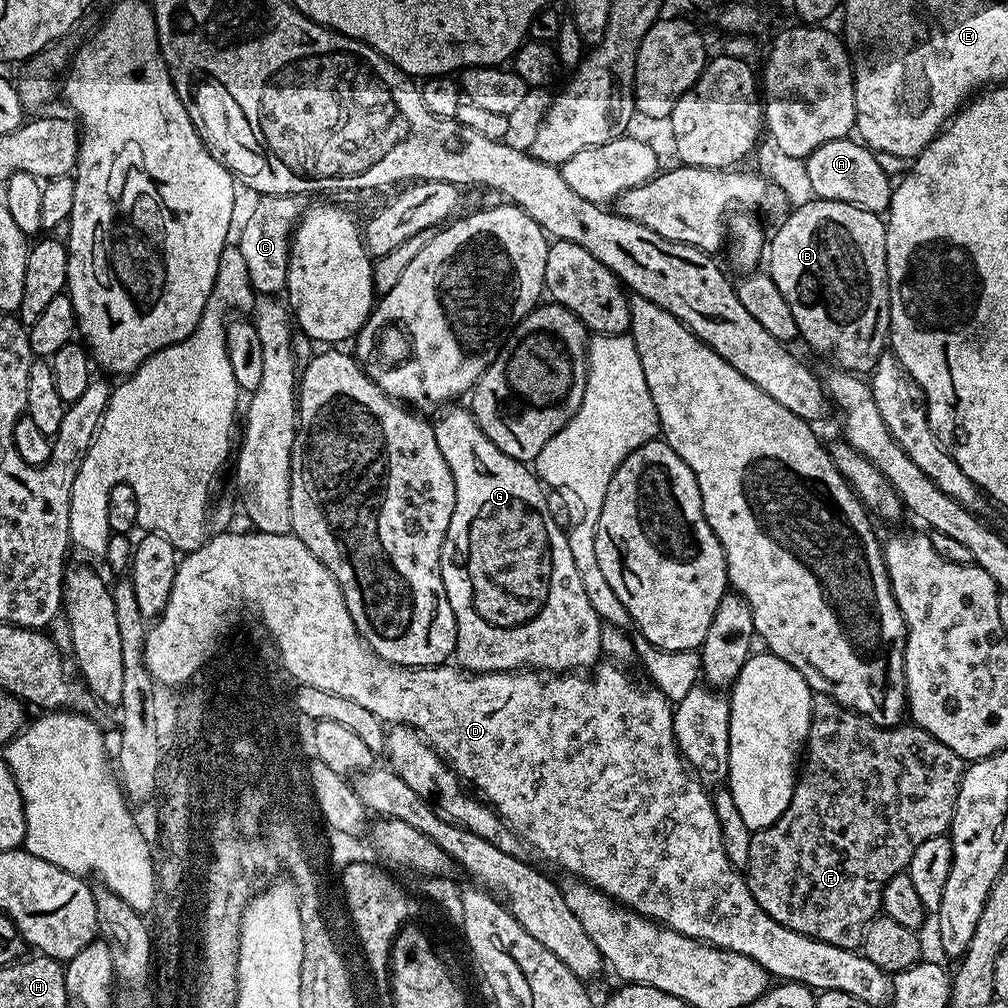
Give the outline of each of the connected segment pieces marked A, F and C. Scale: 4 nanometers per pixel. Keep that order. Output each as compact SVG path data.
M845 138L826 142L826 146L818 146L818 150L814 150L806 157L802 167L804 176L812 187L813 197L846 202L862 210L884 214L887 213L888 204L892 201L893 185L888 184L888 176L884 173L880 160L881 157L859 139Z
M818 692L813 695L812 721L808 731L808 742L802 756L802 767L798 772L796 789L790 798L790 806L786 806L782 818L778 818L778 822L765 828L755 829L750 838L750 858L746 869L748 889L758 902L758 906L762 906L762 910L766 910L766 914L770 914L770 918L774 918L774 922L803 936L826 942L830 946L859 949L864 942L866 926L875 920L881 911L880 903L886 882L890 882L890 878L894 878L899 872L907 869L910 858L914 858L914 850L918 850L918 846L922 846L922 842L935 836L943 836L951 829L952 815L958 802L958 790L964 777L966 761L958 754L954 754L954 750L950 750L950 746L938 742L938 738L931 736L925 728L904 727L879 728L877 724L870 722L866 717L842 708L837 700L831 700L826 694Z
M311 193L292 195L259 195L245 220L236 247L246 263L252 289L259 295L279 295L287 289L291 235L297 221L312 203Z

